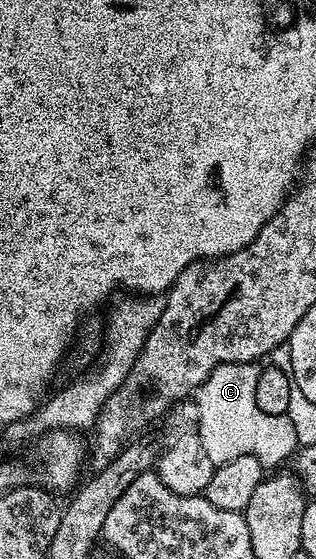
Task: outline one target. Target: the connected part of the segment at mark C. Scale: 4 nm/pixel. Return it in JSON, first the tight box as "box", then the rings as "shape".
{"box":[194,363,300,470],"shape":[[[258,363],[222,364],[211,371],[209,378],[205,378],[205,382],[194,393],[200,446],[215,466],[233,458],[252,456],[262,462],[264,469],[275,470],[282,465],[279,464],[282,460],[290,461],[300,447],[287,415],[274,416],[257,410],[255,391],[260,371]]]}

